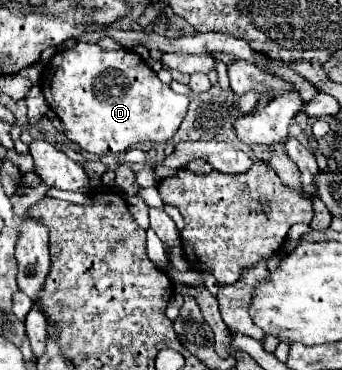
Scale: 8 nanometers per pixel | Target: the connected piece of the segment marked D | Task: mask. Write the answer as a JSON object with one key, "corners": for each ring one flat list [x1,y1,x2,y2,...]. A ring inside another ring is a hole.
{"corners":[[78,41,76,47,58,51,46,65,40,87,50,109,64,123,66,137,96,155,122,153,142,143,166,143,188,111,188,97,164,85,138,53,108,51,96,43]]}

